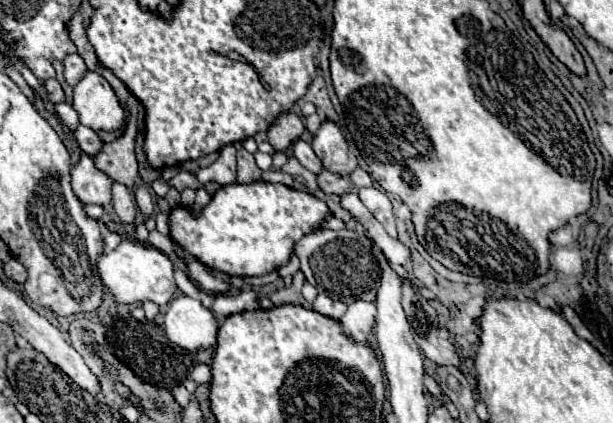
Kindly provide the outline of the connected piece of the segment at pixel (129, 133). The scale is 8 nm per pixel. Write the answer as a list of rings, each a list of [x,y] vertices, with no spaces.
[[[131,94],[127,98],[127,104],[129,104],[131,116],[127,120],[123,136],[111,144],[105,144],[101,154],[95,156],[95,164],[99,166],[99,170],[107,170],[107,174],[111,174],[115,182],[127,186],[129,192],[133,192],[135,180],[139,178],[137,158],[135,158],[135,138],[139,132],[139,126],[137,126],[139,100]]]

